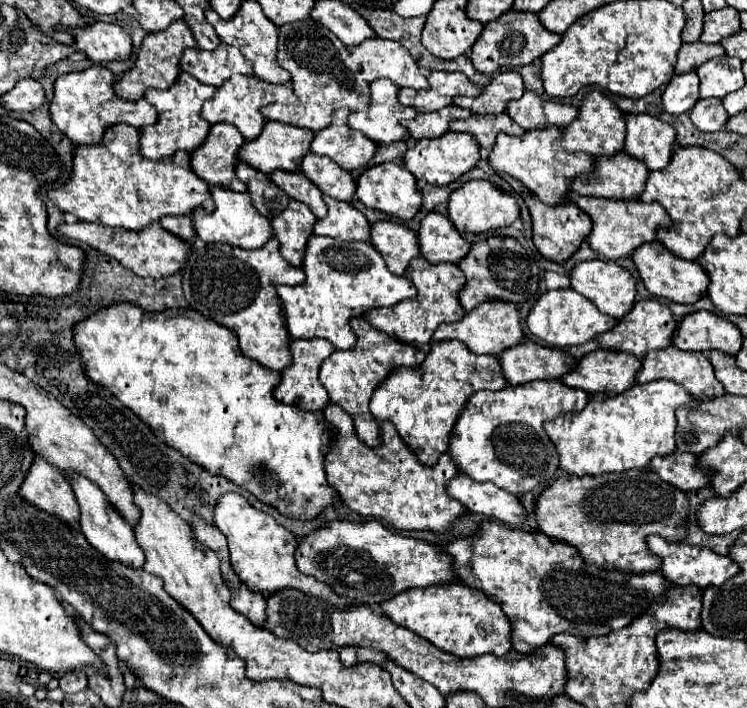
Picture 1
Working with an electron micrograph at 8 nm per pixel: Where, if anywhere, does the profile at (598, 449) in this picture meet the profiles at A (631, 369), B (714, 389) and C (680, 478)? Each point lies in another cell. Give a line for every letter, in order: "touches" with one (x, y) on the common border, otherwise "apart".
A: touches (613, 394)
B: touches (672, 381)
C: touches (659, 456)

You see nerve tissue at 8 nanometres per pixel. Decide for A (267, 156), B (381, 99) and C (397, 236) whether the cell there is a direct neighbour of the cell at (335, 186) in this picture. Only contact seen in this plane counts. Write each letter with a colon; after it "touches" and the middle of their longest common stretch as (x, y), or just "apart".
A: touches (301, 159)
B: apart
C: apart

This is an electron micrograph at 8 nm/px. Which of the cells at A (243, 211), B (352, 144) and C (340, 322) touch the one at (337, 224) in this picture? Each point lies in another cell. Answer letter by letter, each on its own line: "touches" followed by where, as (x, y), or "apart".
A: apart
B: apart
C: touches (340, 238)

